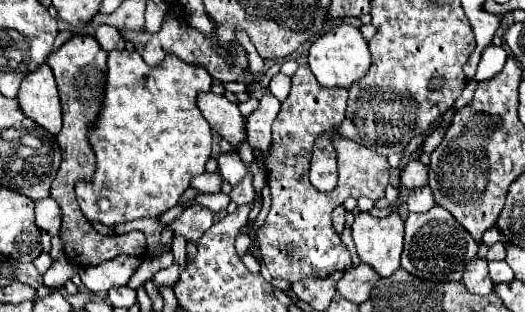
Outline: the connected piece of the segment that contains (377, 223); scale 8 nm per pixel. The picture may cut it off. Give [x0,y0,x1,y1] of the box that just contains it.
[353,212,403,276]

